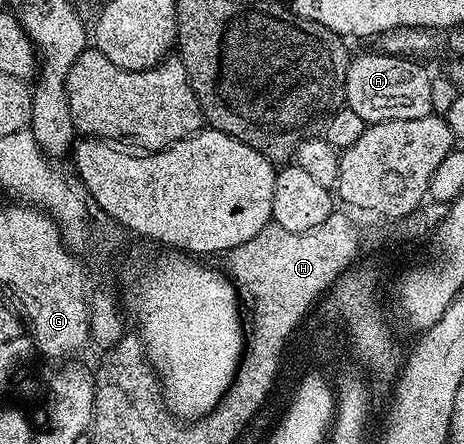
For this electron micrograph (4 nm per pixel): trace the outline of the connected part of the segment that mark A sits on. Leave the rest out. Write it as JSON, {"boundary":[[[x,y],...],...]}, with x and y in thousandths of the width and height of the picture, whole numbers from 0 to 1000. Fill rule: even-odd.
{"boundary":[[[815,113],[784,126],[759,124],[744,176],[744,234],[780,266],[784,282],[916,266],[931,259],[931,164],[909,153],[905,137],[873,126],[830,126]]]}

